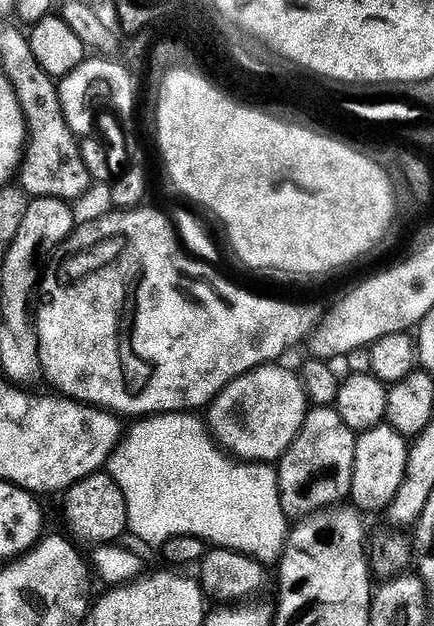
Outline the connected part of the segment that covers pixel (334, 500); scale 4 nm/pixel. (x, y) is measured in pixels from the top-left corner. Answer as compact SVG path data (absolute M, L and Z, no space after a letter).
M314 407L310 411L303 422L301 432L291 447L285 451L285 455L281 457L277 468L277 485L286 517L304 518L310 516L312 512L340 505L350 495L357 440L358 433L349 428L347 422L343 422L336 407Z

